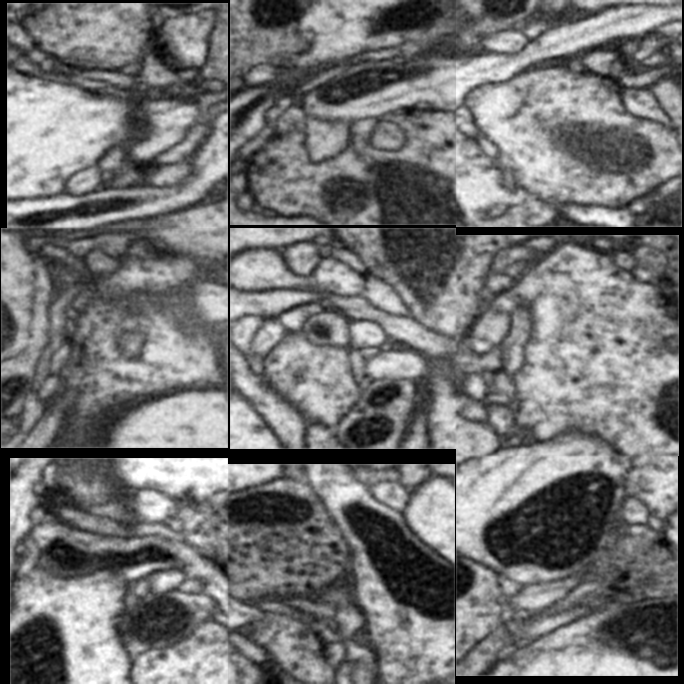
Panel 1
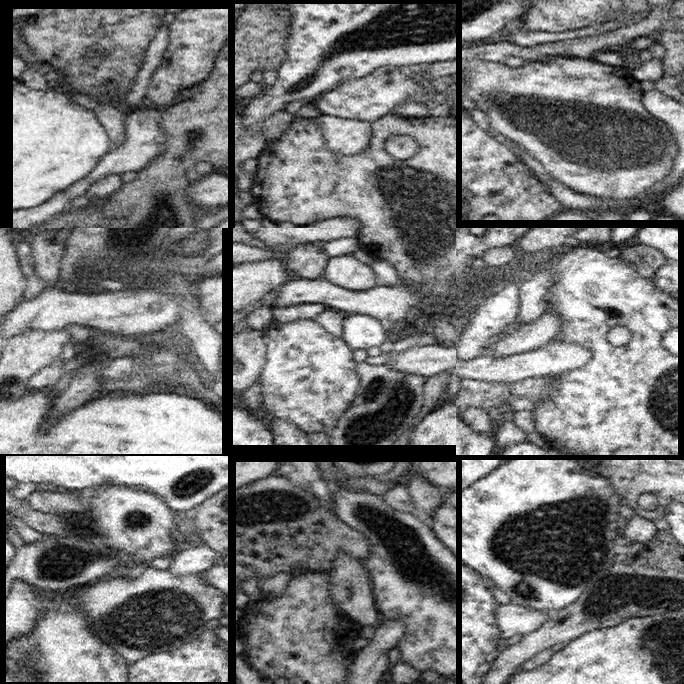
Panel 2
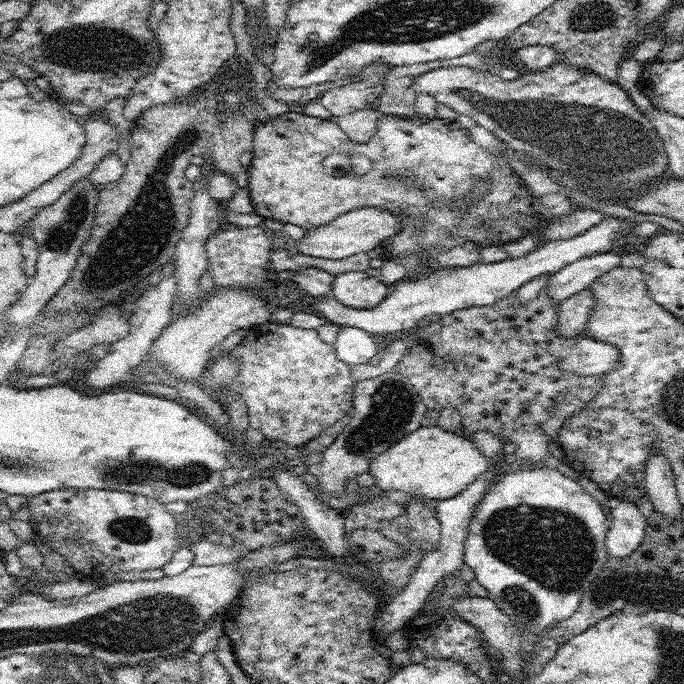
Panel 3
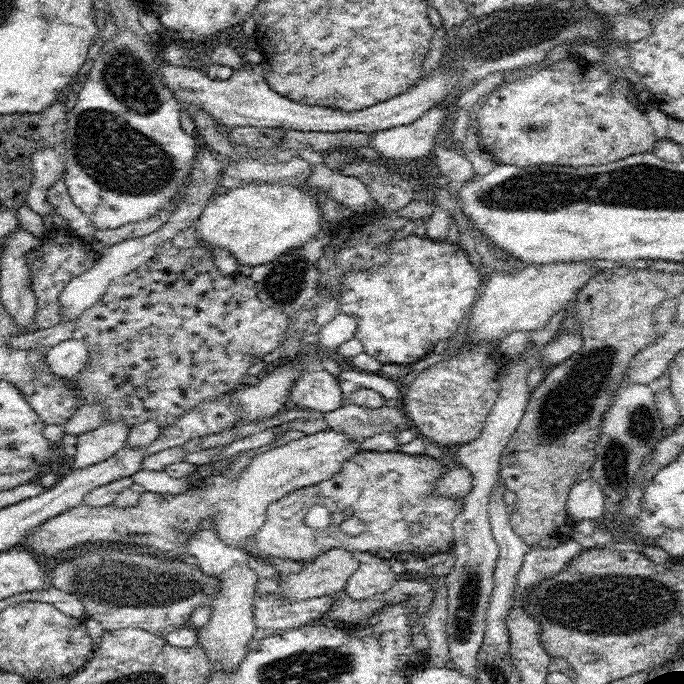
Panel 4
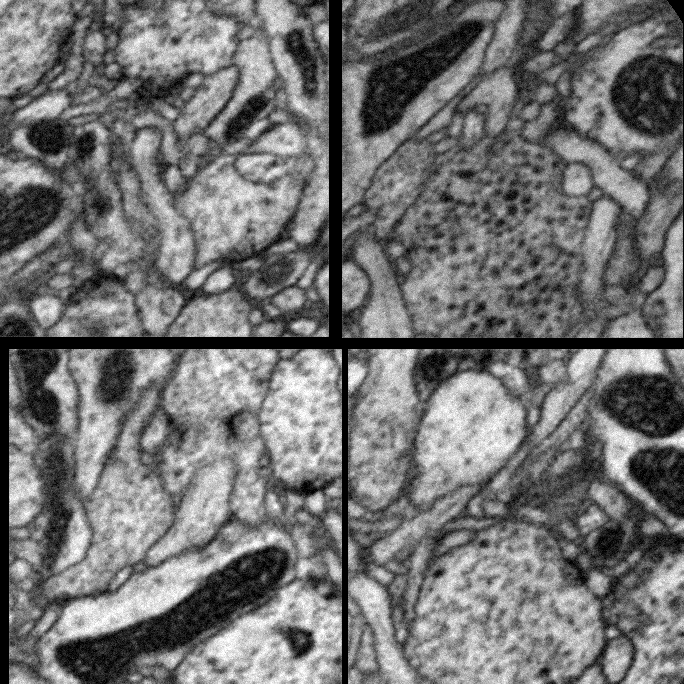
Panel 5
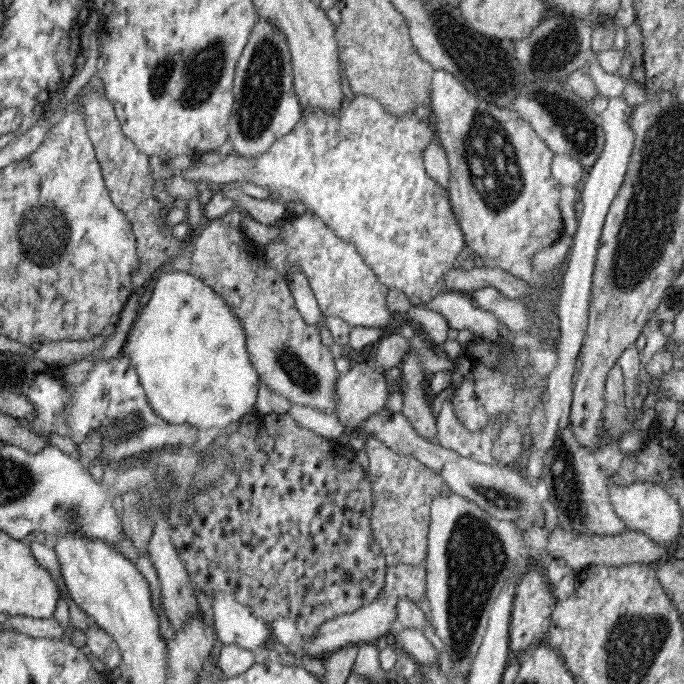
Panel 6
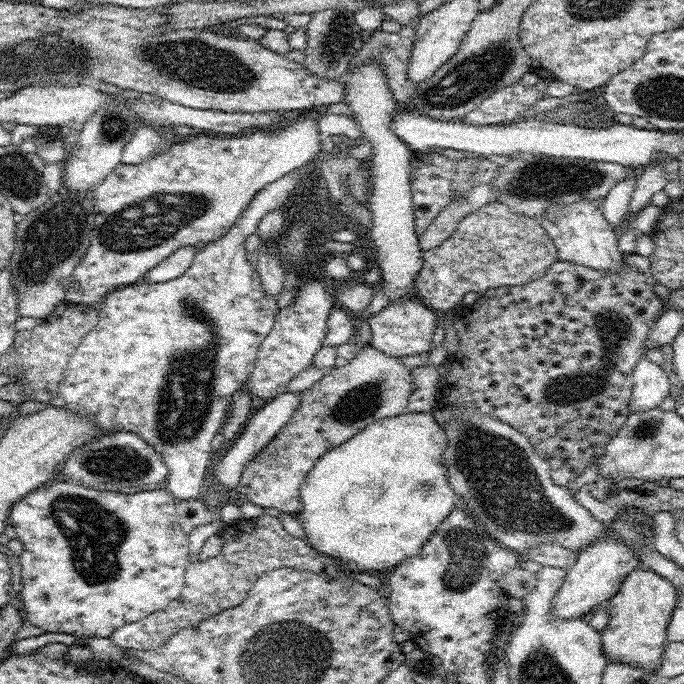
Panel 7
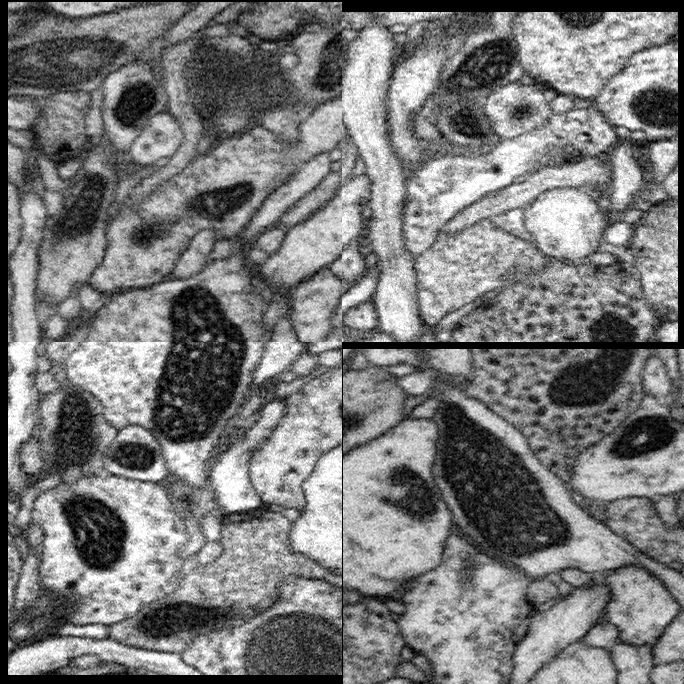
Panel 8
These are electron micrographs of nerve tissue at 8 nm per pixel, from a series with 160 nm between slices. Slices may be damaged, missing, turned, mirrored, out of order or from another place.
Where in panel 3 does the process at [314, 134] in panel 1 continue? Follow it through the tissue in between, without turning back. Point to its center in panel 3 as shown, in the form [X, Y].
[360, 126]

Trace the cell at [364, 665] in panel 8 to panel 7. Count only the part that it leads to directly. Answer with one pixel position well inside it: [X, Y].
[305, 652]

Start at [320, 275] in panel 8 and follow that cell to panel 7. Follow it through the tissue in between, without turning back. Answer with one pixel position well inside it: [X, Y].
[299, 331]

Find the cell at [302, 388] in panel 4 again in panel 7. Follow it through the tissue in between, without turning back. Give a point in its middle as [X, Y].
[406, 327]

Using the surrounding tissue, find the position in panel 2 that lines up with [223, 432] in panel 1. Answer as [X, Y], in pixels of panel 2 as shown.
[216, 438]

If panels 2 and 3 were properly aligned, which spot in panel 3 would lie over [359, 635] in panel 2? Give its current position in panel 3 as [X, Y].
[351, 630]

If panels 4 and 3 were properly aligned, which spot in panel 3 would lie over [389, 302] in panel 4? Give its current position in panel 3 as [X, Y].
[291, 377]

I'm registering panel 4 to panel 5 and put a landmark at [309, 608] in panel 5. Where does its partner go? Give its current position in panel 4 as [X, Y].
[507, 137]

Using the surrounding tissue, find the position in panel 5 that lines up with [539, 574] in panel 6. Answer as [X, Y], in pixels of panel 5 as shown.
[361, 34]

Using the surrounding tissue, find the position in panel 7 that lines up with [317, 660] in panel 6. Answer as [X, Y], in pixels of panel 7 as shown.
[660, 314]

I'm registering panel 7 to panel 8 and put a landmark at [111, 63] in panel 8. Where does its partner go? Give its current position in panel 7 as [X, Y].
[103, 62]

